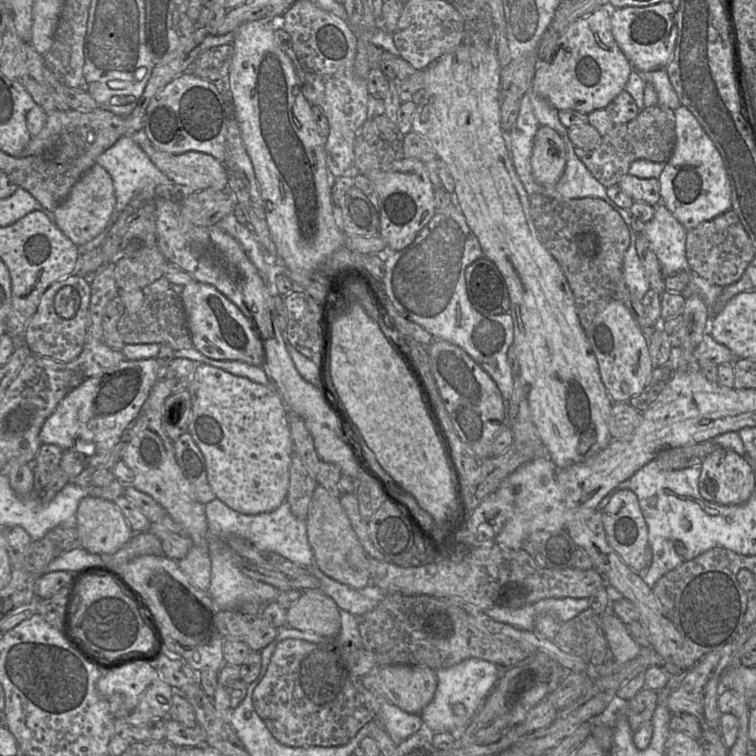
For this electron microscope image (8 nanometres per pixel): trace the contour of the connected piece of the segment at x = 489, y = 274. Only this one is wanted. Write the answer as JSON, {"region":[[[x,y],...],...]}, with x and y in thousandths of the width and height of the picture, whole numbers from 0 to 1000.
{"region":[[[638,339],[615,357],[618,388],[622,399],[640,417],[660,417],[675,413],[675,393],[671,377],[657,352]]]}

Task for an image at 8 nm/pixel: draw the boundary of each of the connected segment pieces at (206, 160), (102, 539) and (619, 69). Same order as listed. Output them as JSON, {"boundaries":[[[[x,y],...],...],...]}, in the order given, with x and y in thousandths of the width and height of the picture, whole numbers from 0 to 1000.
{"boundaries":[[[[189,173],[173,179],[204,218],[228,241],[249,254],[302,250],[302,230],[295,216],[266,201],[225,204],[204,194]]],[[[111,659],[99,680],[106,724],[122,733],[149,733],[165,722],[177,704],[151,663]]],[[[808,5],[755,30],[741,45],[729,78],[710,86],[702,119],[733,143],[779,151],[800,144],[825,119],[837,89],[810,45]]]]}

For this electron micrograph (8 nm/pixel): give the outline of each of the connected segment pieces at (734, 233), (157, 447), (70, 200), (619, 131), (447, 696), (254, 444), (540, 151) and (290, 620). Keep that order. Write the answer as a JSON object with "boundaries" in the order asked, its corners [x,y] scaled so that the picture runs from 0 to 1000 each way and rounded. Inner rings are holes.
{"boundaries":[[[[966,276],[948,287],[909,304],[907,339],[910,357],[939,374],[959,380],[974,373],[999,341],[991,311],[978,287]]],[[[213,456],[206,476],[210,481],[208,505],[201,512],[181,552],[171,561],[176,563],[176,578],[168,585],[160,607],[175,622],[175,643],[200,656],[251,708],[255,721],[247,734],[235,742],[239,754],[251,770],[267,782],[275,783],[279,772],[279,739],[275,726],[275,692],[270,668],[261,660],[253,638],[242,627],[231,604],[229,583],[214,563],[218,529],[229,520],[218,501],[221,485],[230,472],[230,463]]],[[[127,216],[102,239],[85,267],[69,280],[70,294],[89,315],[101,325],[107,327],[143,299],[152,272],[149,238],[144,229]]],[[[865,139],[852,142],[835,160],[812,165],[794,192],[784,198],[759,196],[762,206],[780,229],[802,249],[817,243],[820,235],[832,230],[833,218],[847,210],[881,216],[894,192],[894,161],[892,146]]],[[[619,870],[611,876],[577,886],[578,910],[571,927],[556,942],[560,956],[574,970],[610,970],[624,952],[635,934],[656,906],[664,884],[648,874],[634,870]],[[611,930],[618,937],[615,947],[606,947],[601,942],[601,933]]],[[[269,480],[261,483],[247,516],[254,533],[247,571],[271,606],[275,636],[287,659],[320,680],[347,680],[366,673],[380,659],[388,599],[380,538],[369,520],[328,500]]],[[[713,167],[702,204],[708,239],[718,246],[737,242],[746,229],[749,213],[749,194],[739,176],[725,167]]],[[[422,779],[403,780],[394,795],[380,806],[380,827],[443,844],[451,833],[450,808],[444,796]]]]}

